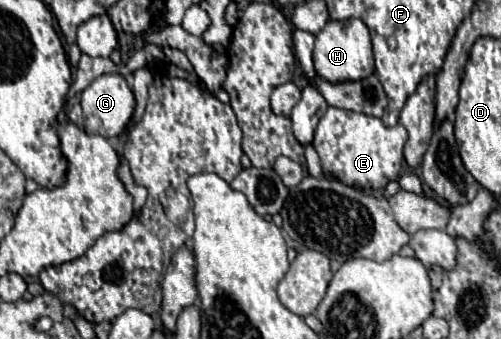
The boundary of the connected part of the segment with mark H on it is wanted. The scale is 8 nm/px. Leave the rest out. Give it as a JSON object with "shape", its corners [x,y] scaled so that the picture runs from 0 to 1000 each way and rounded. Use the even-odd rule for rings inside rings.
{"shape":[[[691,56],[691,62],[655,62],[651,80],[631,103],[627,139],[627,198],[639,227],[651,239],[715,239],[739,227],[747,215],[747,168],[739,91],[723,68],[723,56]]]}

